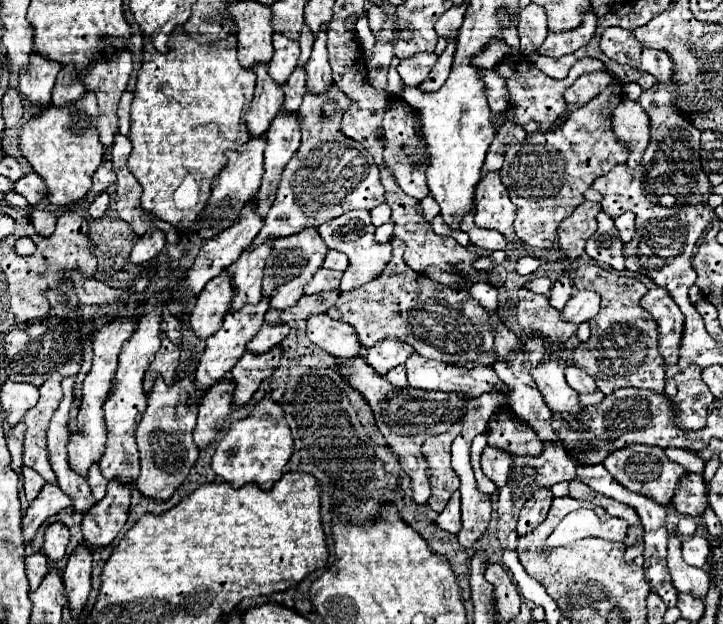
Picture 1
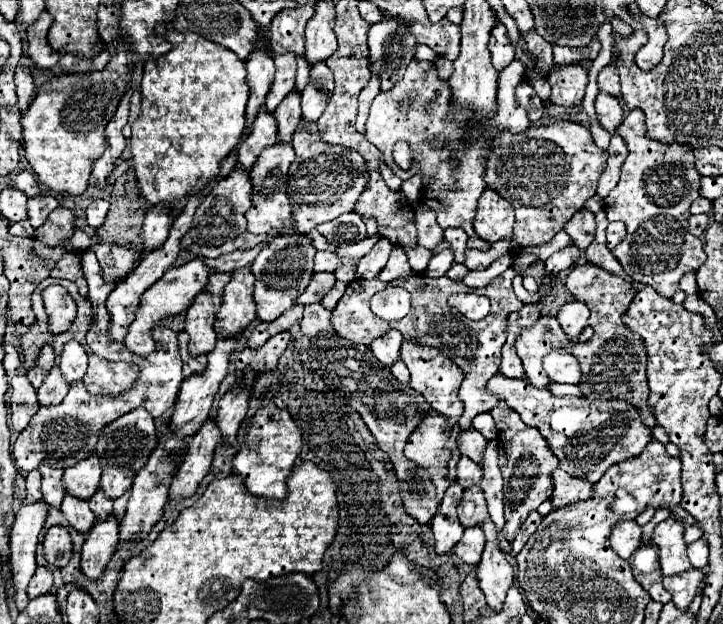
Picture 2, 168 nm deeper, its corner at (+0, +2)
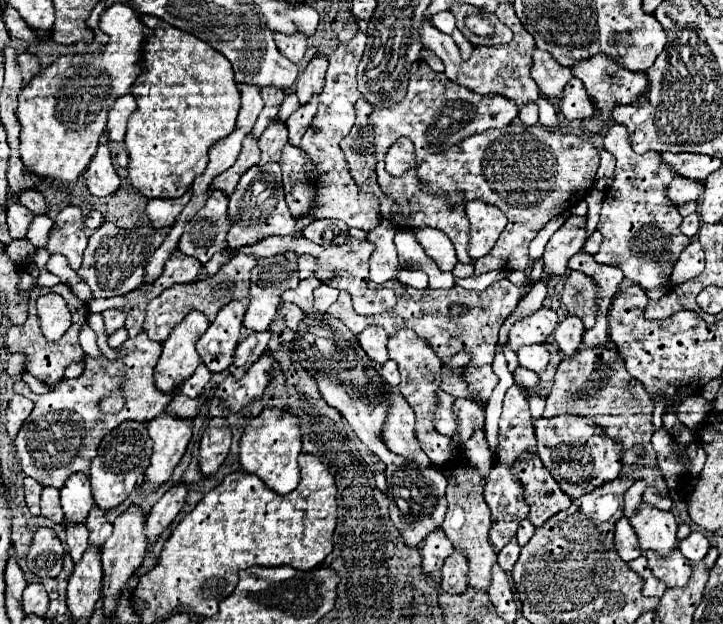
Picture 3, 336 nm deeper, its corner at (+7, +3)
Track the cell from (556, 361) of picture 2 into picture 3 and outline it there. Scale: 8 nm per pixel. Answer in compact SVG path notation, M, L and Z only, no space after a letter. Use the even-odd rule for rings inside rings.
M530 345L530 347L520 349L518 361L526 369L542 373L548 367L548 363L550 363L550 355L552 353L548 351L548 345Z

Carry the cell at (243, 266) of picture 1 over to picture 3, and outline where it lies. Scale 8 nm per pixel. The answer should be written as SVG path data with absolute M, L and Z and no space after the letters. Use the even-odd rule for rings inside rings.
M248 297L234 299L224 305L208 331L196 343L196 349L210 371L226 371L234 361L234 349L240 339L242 317L248 307Z

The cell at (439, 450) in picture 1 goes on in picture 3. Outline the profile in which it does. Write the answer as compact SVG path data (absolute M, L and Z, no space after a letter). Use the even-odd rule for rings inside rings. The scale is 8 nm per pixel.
M390 389L390 411L388 411L388 421L384 425L384 443L392 453L406 457L420 467L428 467L432 465L432 461L420 449L414 427L416 427L416 417L412 413L412 407L408 405L408 401L404 401L398 389L394 391Z

